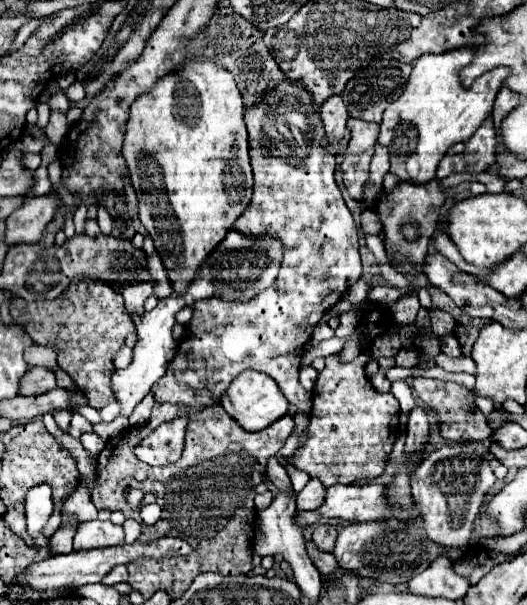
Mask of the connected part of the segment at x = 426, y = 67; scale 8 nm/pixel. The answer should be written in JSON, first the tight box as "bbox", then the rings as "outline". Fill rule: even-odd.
{"bbox":[378,49,508,183],"outline":[[[474,49],[446,51],[444,55],[422,55],[414,65],[404,93],[398,101],[390,103],[380,123],[378,143],[390,153],[390,173],[400,181],[428,183],[436,179],[440,159],[454,143],[470,139],[482,121],[492,113],[496,93],[508,75],[506,67],[494,69],[474,81],[470,89],[464,89],[458,71],[474,59]]]}

